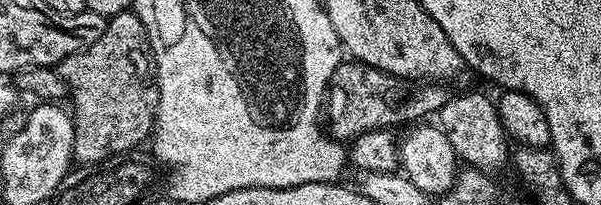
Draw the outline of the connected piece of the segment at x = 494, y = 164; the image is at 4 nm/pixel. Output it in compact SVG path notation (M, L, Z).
M459 94L448 97L447 103L439 109L437 125L443 135L453 144L455 157L460 163L484 172L496 172L503 165L508 165L509 139L503 131L499 119L499 108L483 94Z

